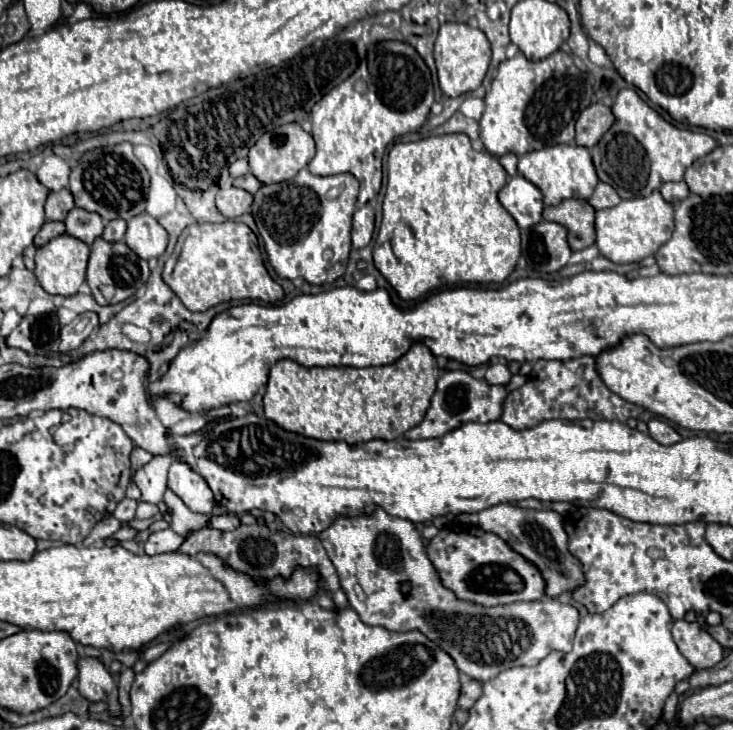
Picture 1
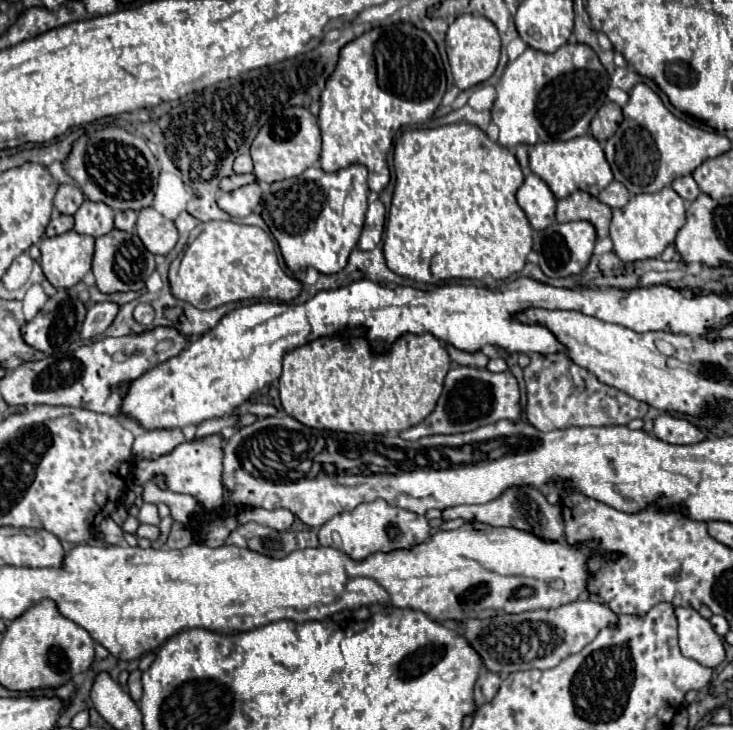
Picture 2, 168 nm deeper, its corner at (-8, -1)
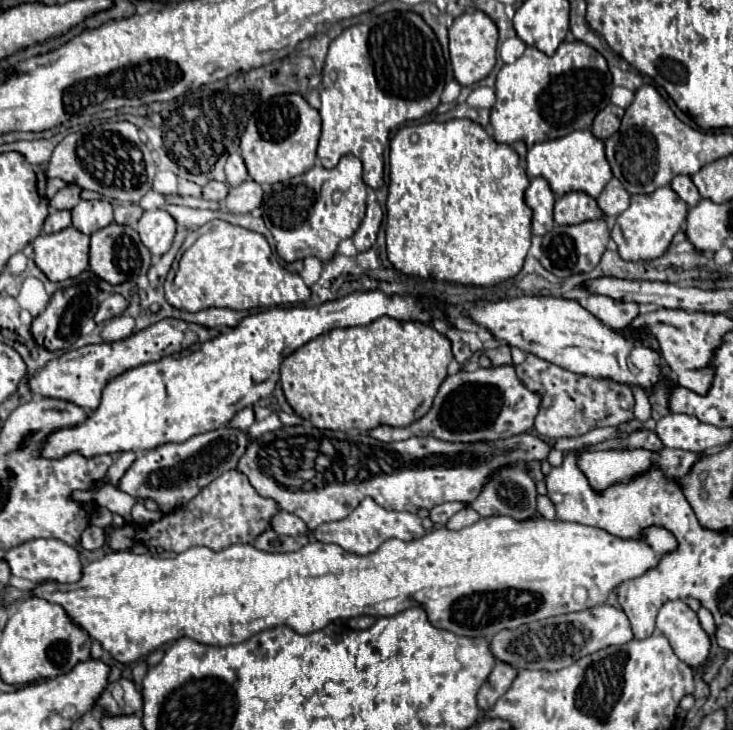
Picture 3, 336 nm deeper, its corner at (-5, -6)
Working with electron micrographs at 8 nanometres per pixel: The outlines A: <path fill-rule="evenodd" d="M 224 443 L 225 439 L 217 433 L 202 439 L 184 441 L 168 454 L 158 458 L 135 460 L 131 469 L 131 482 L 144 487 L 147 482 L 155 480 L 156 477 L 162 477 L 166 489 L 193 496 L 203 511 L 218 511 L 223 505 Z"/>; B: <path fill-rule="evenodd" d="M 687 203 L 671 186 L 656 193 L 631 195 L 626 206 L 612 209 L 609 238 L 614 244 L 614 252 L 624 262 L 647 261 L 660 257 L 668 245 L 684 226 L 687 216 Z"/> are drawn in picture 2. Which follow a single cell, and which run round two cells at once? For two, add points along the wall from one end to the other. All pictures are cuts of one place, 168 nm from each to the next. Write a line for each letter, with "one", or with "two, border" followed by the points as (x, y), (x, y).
A: one
B: one

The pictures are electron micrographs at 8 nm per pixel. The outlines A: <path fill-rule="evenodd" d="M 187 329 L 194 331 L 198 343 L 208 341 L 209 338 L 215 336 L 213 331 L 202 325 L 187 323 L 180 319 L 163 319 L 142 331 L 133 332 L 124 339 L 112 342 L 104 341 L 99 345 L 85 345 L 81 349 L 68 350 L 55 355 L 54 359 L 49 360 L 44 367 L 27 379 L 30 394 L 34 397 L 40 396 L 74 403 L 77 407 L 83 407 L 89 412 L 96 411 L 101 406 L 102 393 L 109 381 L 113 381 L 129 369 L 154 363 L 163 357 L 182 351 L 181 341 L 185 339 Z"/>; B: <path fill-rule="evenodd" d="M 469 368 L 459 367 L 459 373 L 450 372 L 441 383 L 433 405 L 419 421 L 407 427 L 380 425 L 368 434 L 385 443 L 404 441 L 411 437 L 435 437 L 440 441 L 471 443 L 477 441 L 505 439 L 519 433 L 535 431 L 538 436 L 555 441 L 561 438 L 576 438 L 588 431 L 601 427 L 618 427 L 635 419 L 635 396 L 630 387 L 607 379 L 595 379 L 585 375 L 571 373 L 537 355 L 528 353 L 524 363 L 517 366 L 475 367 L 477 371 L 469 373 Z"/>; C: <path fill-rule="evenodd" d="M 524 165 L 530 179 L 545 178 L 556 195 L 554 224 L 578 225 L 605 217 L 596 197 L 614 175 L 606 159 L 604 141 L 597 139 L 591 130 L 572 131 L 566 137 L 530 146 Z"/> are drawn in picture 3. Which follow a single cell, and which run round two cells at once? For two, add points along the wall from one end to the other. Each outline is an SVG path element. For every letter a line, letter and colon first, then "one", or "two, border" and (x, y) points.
A: one
B: two, border (515, 366), (516, 376), (540, 398), (538, 410), (533, 420), (534, 430)
C: two, border (556, 196), (571, 190), (578, 190), (595, 198)

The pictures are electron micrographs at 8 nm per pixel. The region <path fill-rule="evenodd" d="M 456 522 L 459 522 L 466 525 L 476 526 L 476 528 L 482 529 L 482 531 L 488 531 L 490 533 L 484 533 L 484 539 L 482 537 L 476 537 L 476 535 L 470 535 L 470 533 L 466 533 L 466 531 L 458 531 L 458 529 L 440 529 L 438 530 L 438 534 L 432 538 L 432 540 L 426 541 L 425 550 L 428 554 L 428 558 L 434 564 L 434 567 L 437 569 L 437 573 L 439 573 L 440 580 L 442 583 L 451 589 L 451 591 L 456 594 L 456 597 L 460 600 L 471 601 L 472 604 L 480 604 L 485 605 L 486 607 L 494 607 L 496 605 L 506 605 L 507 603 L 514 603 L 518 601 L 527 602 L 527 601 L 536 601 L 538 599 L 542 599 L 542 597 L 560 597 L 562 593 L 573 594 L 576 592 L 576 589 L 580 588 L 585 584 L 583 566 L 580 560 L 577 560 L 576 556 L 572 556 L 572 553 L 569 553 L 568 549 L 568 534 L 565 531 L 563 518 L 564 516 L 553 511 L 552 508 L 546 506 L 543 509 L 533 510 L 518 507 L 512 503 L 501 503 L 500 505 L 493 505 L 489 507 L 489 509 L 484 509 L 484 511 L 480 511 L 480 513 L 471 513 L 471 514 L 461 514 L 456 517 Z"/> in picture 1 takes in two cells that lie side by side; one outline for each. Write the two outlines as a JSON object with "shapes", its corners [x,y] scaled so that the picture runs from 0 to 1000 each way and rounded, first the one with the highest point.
{"shapes":[[[[683,689],[682,692],[673,692],[667,697],[660,697],[655,703],[629,704],[622,708],[622,715],[636,719],[649,721],[649,723],[658,725],[658,727],[666,727],[671,732],[677,732],[682,736],[696,752],[700,752],[708,760],[712,760],[718,768],[726,771],[735,781],[737,788],[742,792],[744,799],[744,816],[748,818],[764,818],[767,812],[782,814],[786,807],[798,800],[795,775],[791,767],[787,767],[786,762],[780,762],[775,752],[775,732],[771,727],[768,710],[769,707],[754,700],[753,696],[745,693],[741,697],[727,699],[707,695],[698,689]]],[[[600,725],[589,740],[581,741],[580,753],[592,773],[603,799],[628,822],[674,832],[707,823],[731,823],[744,818],[742,792],[726,771],[696,752],[677,732],[658,736],[625,725]]]]}

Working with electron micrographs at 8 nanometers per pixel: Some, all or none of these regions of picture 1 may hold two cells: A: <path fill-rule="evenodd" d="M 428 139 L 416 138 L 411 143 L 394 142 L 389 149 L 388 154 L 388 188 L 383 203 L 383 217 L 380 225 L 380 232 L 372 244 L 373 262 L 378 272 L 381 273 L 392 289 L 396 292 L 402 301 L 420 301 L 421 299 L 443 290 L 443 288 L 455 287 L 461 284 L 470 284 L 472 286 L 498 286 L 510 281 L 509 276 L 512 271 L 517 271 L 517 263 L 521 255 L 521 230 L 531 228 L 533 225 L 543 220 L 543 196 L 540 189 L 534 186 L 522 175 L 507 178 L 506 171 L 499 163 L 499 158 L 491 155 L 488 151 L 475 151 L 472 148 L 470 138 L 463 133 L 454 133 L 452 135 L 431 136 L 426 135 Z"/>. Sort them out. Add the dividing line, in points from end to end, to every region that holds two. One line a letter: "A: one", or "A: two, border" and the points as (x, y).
A: two, border (508, 179), (497, 192), (497, 198), (501, 206), (521, 229)

